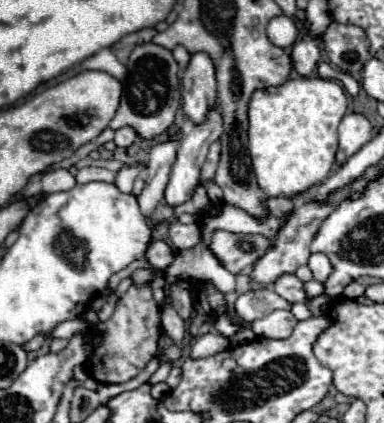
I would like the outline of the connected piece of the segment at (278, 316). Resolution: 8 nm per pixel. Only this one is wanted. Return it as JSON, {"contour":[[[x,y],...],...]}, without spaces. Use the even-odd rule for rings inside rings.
{"contour":[[[274,311],[266,317],[262,317],[260,321],[252,323],[252,331],[256,333],[256,337],[266,337],[266,339],[284,339],[292,333],[294,325],[298,321],[294,319],[294,315],[290,311]]]}

